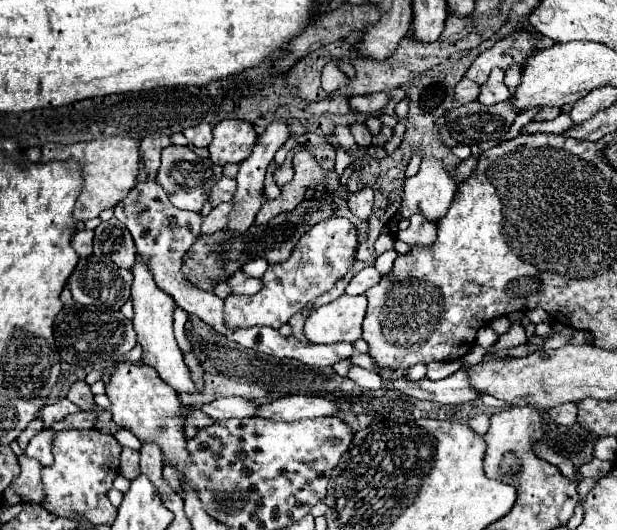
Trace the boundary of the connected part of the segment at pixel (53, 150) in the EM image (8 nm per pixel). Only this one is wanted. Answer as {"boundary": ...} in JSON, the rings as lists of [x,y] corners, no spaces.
{"boundary":[[[109,135],[105,139],[83,141],[83,143],[73,143],[73,145],[57,145],[57,143],[43,145],[41,161],[65,161],[69,157],[75,157],[79,161],[83,169],[83,177],[85,177],[85,187],[81,195],[77,197],[75,211],[73,211],[77,219],[77,227],[83,229],[85,219],[99,217],[103,209],[115,207],[131,191],[133,183],[137,181],[139,167],[141,167],[141,149],[139,149],[137,139],[129,139],[123,135]]]}

